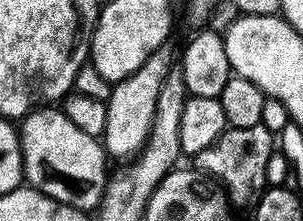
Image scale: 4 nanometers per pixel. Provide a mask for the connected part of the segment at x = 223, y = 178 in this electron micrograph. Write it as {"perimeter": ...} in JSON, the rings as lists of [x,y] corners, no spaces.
{"perimeter":[[[264,124],[257,126],[245,126],[244,128],[228,127],[205,150],[201,150],[194,156],[193,164],[198,171],[214,178],[229,193],[232,201],[254,201],[268,187],[266,180],[266,166],[273,153],[271,147],[273,134]]]}

